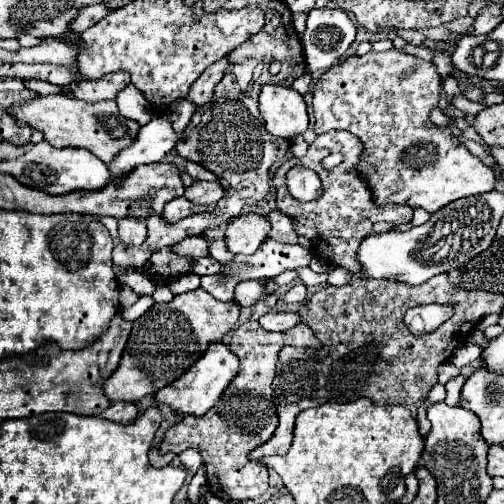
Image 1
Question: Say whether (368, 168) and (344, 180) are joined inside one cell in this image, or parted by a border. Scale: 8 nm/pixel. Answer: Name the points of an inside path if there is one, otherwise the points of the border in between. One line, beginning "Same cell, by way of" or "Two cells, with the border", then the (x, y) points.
Two cells, with the border (363, 150), (363, 153), (360, 153), (360, 162), (356, 163), (355, 172), (358, 173), (358, 177), (363, 178), (363, 180), (367, 182), (368, 191)

